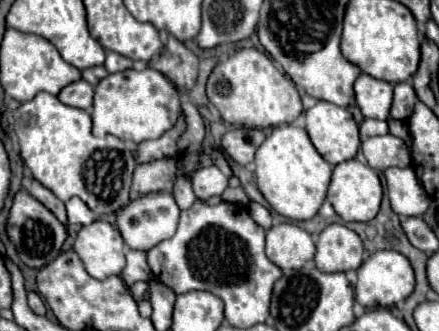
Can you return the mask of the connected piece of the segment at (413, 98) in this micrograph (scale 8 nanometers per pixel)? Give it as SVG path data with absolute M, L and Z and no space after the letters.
M399 82L395 84L395 98L391 106L391 118L395 120L407 120L413 112L413 106L417 102L417 94L413 92L411 82Z

